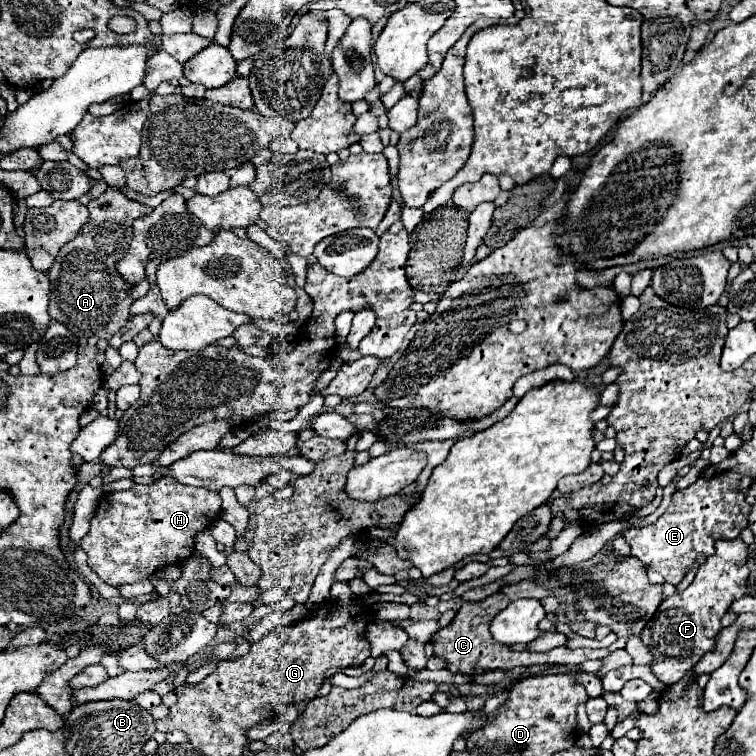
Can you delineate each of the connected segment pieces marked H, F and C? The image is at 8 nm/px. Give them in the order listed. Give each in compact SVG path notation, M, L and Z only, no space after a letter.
M164 476L150 486L138 484L124 492L106 494L92 518L88 536L82 540L82 548L88 554L88 566L110 586L150 578L158 568L184 562L194 554L194 536L216 522L216 518L220 516L220 504L222 500L218 494L204 492L204 488L180 484L172 476Z
M738 536L734 540L718 540L716 552L708 556L708 560L700 566L694 582L680 594L680 598L666 598L656 616L646 624L642 642L648 648L664 654L666 658L658 658L656 676L664 680L664 684L672 684L680 680L706 652L716 648L716 636L720 634L722 626L720 620L726 614L728 606L746 594L746 580L748 580L748 546Z
M496 592L494 596L490 596L490 598L482 600L482 602L464 602L462 608L456 612L454 620L432 636L430 642L434 646L434 656L442 658L450 672L478 676L478 674L482 674L486 670L512 670L516 666L532 666L532 664L582 664L586 660L604 658L604 656L608 656L608 652L624 648L626 642L628 642L628 638L621 637L612 646L598 648L598 650L592 650L592 648L568 650L566 646L562 646L562 648L554 648L554 650L544 652L544 654L540 654L540 652L514 652L508 644L496 642L492 638L492 634L490 634L490 622L508 604L510 604L510 600L502 592Z

